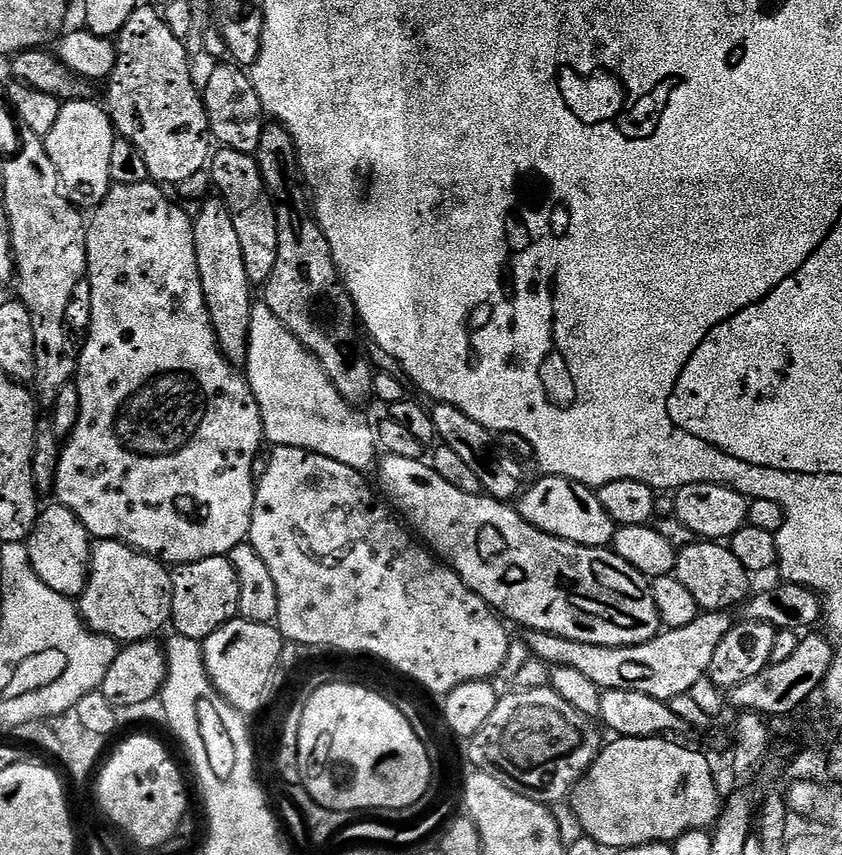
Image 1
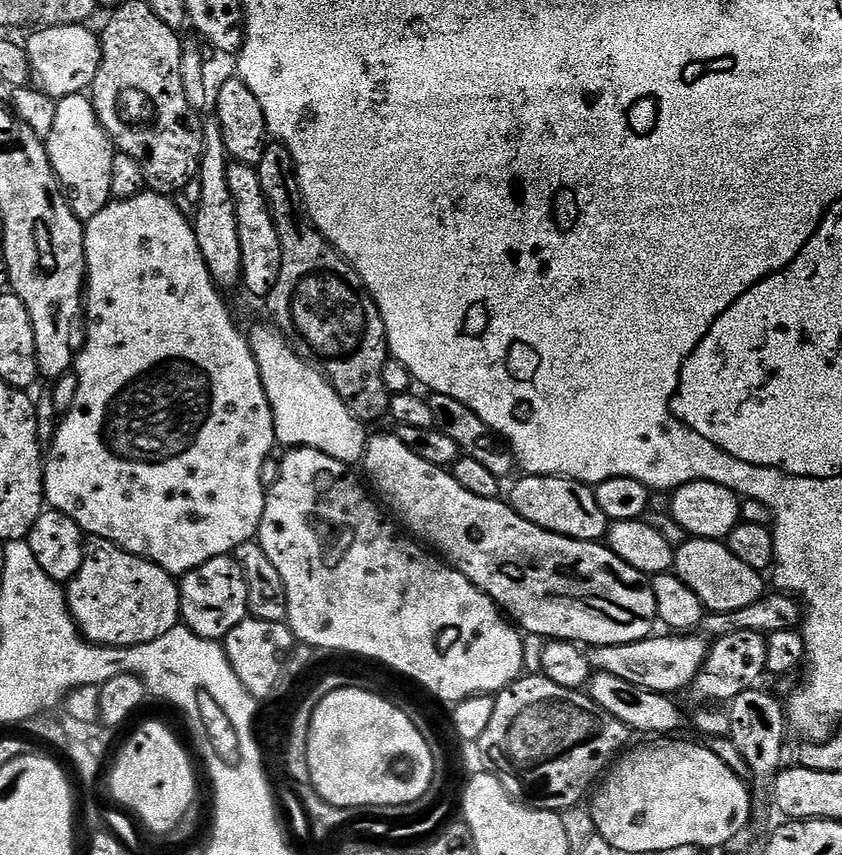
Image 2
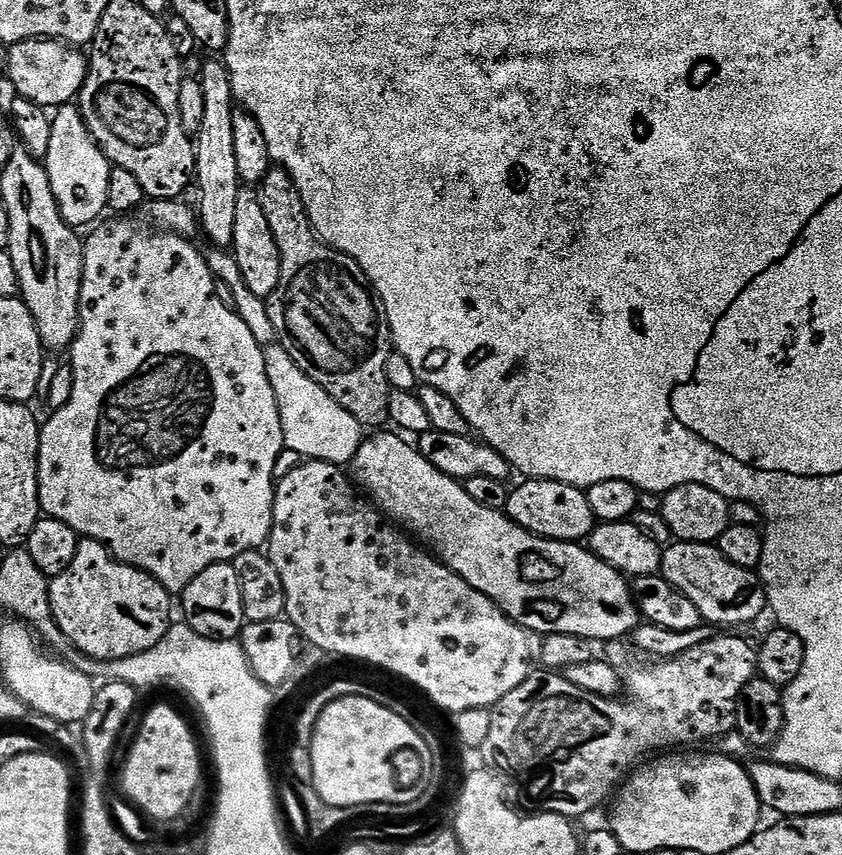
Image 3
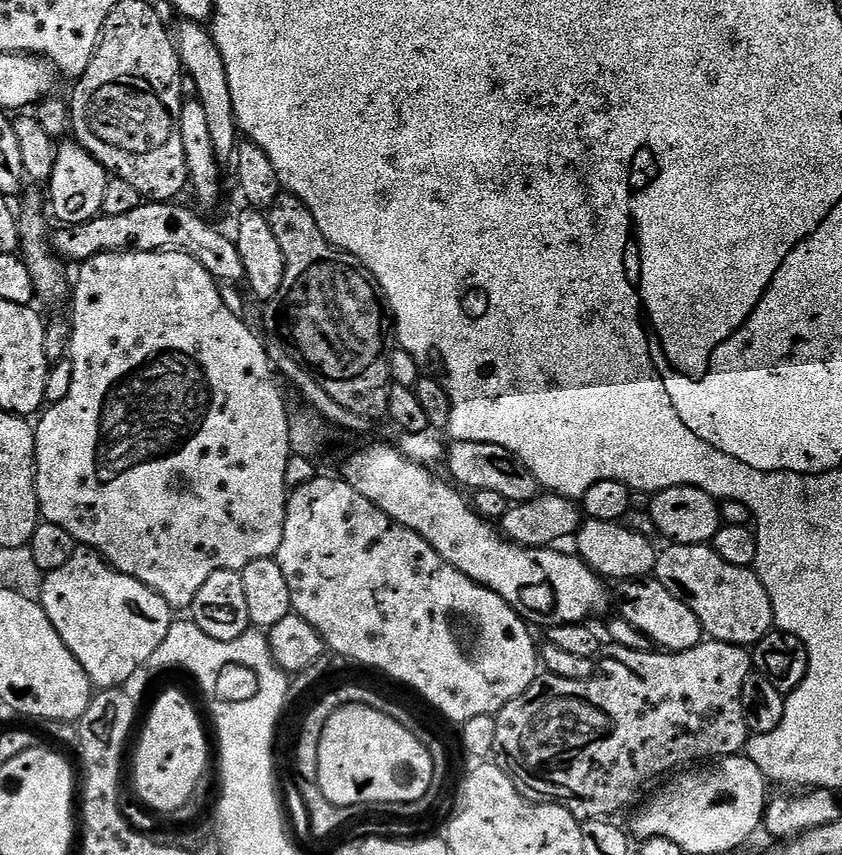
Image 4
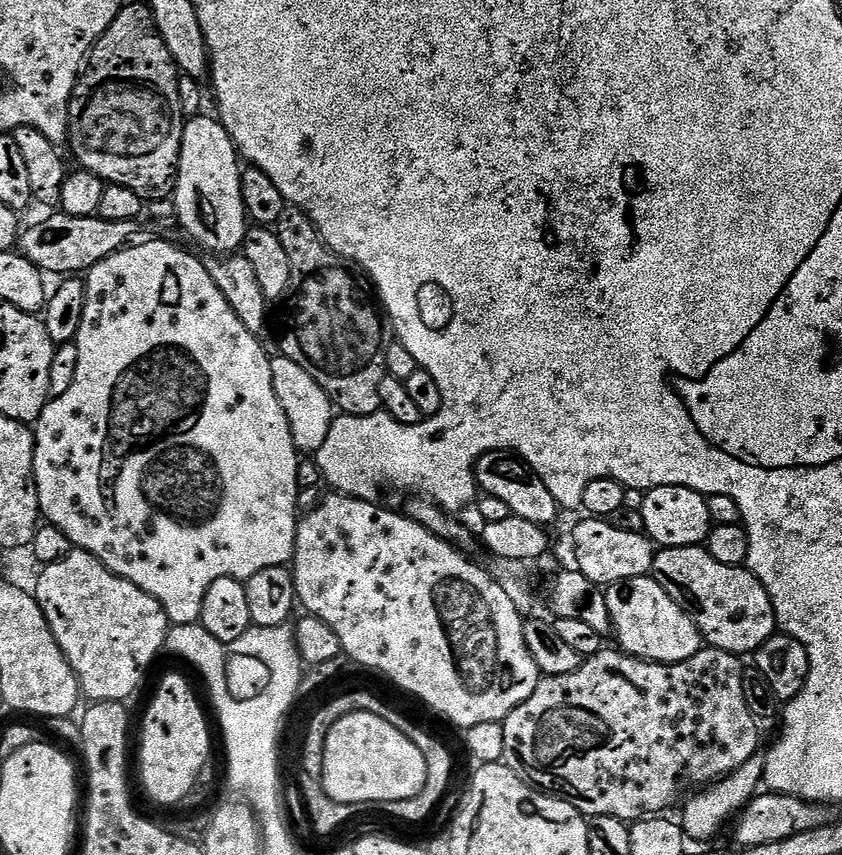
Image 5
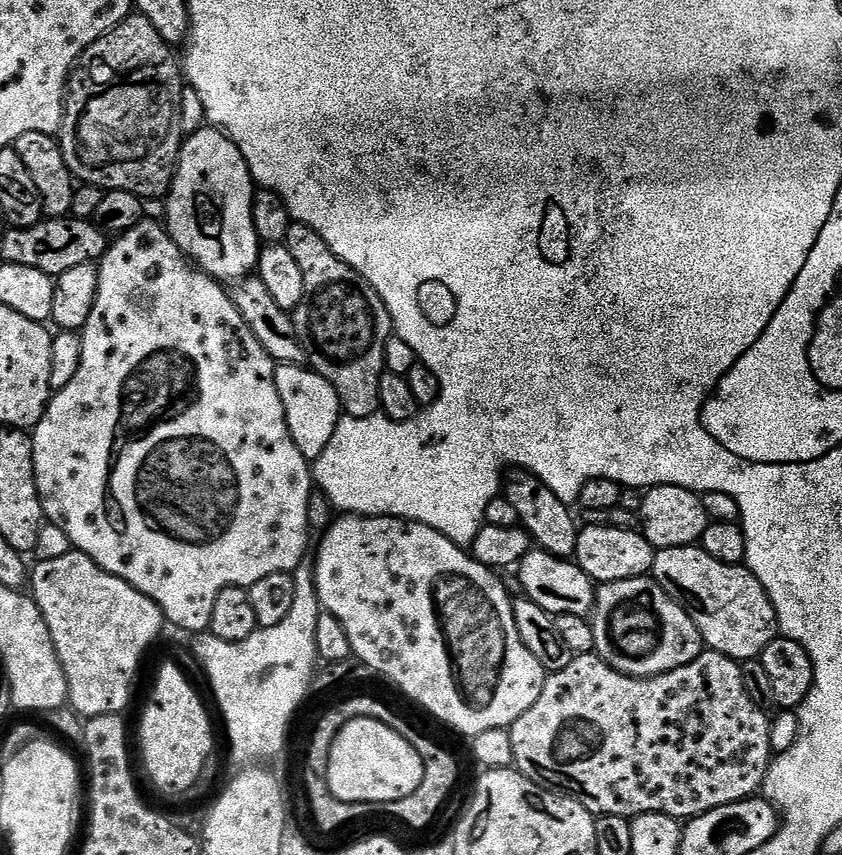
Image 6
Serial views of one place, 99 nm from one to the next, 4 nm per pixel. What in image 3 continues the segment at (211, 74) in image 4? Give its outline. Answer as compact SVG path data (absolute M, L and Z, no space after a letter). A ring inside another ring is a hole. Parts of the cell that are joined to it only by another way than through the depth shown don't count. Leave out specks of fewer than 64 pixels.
M208 58L204 69L198 73L205 94L204 116L200 127L195 129L194 143L196 146L195 187L200 187L200 204L198 203L198 219L203 235L208 235L212 244L224 250L231 249L234 238L234 213L242 181L238 174L238 161L234 159L234 114L238 105L232 94L232 83L228 67L223 59Z

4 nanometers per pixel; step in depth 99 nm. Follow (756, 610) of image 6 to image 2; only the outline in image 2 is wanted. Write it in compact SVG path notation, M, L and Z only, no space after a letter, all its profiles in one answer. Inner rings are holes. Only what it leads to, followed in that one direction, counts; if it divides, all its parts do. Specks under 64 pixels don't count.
M699 538L685 539L674 552L674 574L704 604L710 612L729 612L730 610L742 610L745 606L751 606L765 595L765 577L755 572L746 562L734 558L727 543L718 540L702 540Z

